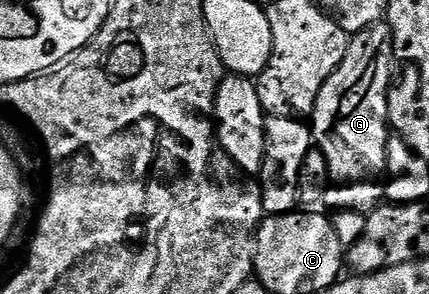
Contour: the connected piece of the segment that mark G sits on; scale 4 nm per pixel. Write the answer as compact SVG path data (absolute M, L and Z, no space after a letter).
M387 23L371 25L369 29L355 34L349 40L342 63L332 71L330 79L326 79L322 91L318 91L316 106L310 118L310 128L315 148L320 149L322 155L326 155L330 184L324 193L323 204L329 205L329 210L352 209L356 213L367 215L385 200L390 140L388 91L394 84L392 65L394 66L394 54L390 27Z

